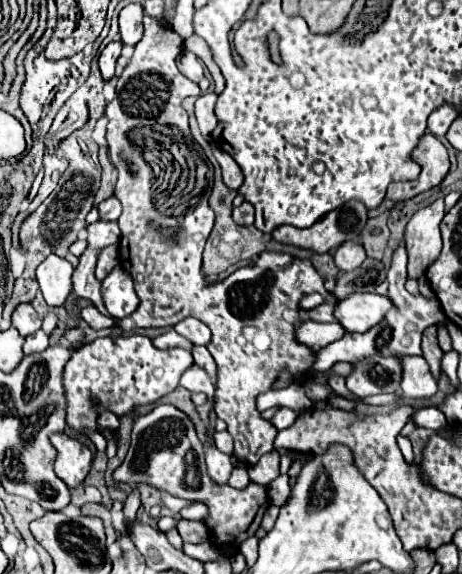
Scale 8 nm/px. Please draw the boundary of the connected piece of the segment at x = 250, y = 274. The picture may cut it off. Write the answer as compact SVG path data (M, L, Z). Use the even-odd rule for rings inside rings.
M145 16L143 18L143 26L145 26L145 34L143 34L143 38L137 42L137 46L135 46L135 54L131 56L131 60L129 60L129 64L125 66L125 70L123 70L123 74L119 76L119 80L117 80L117 96L107 104L107 112L105 112L105 116L107 116L107 142L109 142L109 158L111 158L111 162L115 164L115 168L119 170L119 178L117 178L117 186L115 186L115 196L119 198L119 202L123 204L123 212L121 212L121 216L119 216L119 228L121 228L121 242L119 242L119 254L121 254L121 266L131 274L131 278L133 278L133 282L135 282L135 292L137 292L137 296L139 296L139 306L137 306L137 310L131 314L131 316L127 316L127 318L123 318L123 330L127 332L127 330L131 330L131 328L151 328L151 326L175 326L177 322L181 322L183 318L187 318L187 316L193 316L193 318L199 318L201 322L205 322L209 328L211 328L211 332L213 332L213 336L211 336L211 342L207 344L207 350L211 352L211 356L215 358L215 362L217 362L217 372L219 372L219 380L217 380L217 392L215 392L215 410L217 410L217 416L223 420L223 422L227 422L227 432L233 436L233 440L235 440L235 450L233 450L233 454L239 458L239 460L243 460L245 464L257 464L259 462L259 458L265 454L265 452L269 452L269 450L273 450L273 438L277 436L277 428L271 424L271 420L265 420L263 416L261 416L261 412L257 410L257 396L261 394L261 392L269 392L271 388L273 388L273 384L277 382L277 378L279 378L279 374L281 372L291 372L291 376L293 378L303 378L303 380L317 380L317 382L321 382L323 386L327 386L329 388L329 376L333 376L333 374L339 374L339 376L349 376L351 372L353 372L353 364L345 364L345 362L337 362L333 368L329 368L327 372L317 372L315 374L315 370L313 370L313 364L315 364L315 350L313 348L309 348L309 346L305 346L305 344L301 344L297 338L295 338L295 330L297 330L297 326L303 322L303 320L313 320L313 322L335 322L337 318L335 318L335 308L337 308L337 298L333 296L333 294L329 294L329 290L323 286L323 278L317 274L317 270L311 266L311 262L301 262L301 260L295 260L295 258L291 258L291 256L287 256L287 254L277 254L277 252L261 252L261 256L257 258L257 262L255 264L251 264L251 266L247 266L247 268L241 268L241 270L237 270L237 272L233 272L225 282L219 282L219 284L213 284L213 286L207 286L205 284L205 280L203 280L203 272L201 272L201 252L203 252L203 246L205 246L205 238L209 236L209 232L211 232L211 228L213 228L213 222L215 222L215 214L213 214L213 210L209 208L209 204L207 204L207 198L209 198L209 194L211 194L211 186L213 186L213 170L211 170L211 164L207 162L207 158L205 158L205 164L203 164L203 154L201 154L201 148L195 144L195 140L193 140L193 136L191 136L191 130L189 130L189 124L187 124L187 112L183 110L183 106L181 106L181 102L183 102L183 98L187 98L187 96L199 96L201 94L201 90L199 90L199 86L195 84L195 82L191 82L189 78L185 78L179 70L177 70L177 66L175 66L175 58L181 54L181 50L183 50L183 38L175 32L175 30L171 30L169 26L165 26L163 24L163 20L161 18L151 18L151 16ZM311 292L319 292L321 296L325 296L325 302L321 304L321 306L317 306L317 308L311 308L311 310L303 310L301 306L299 306L299 302L301 302L301 298L305 296L305 294L311 294Z

